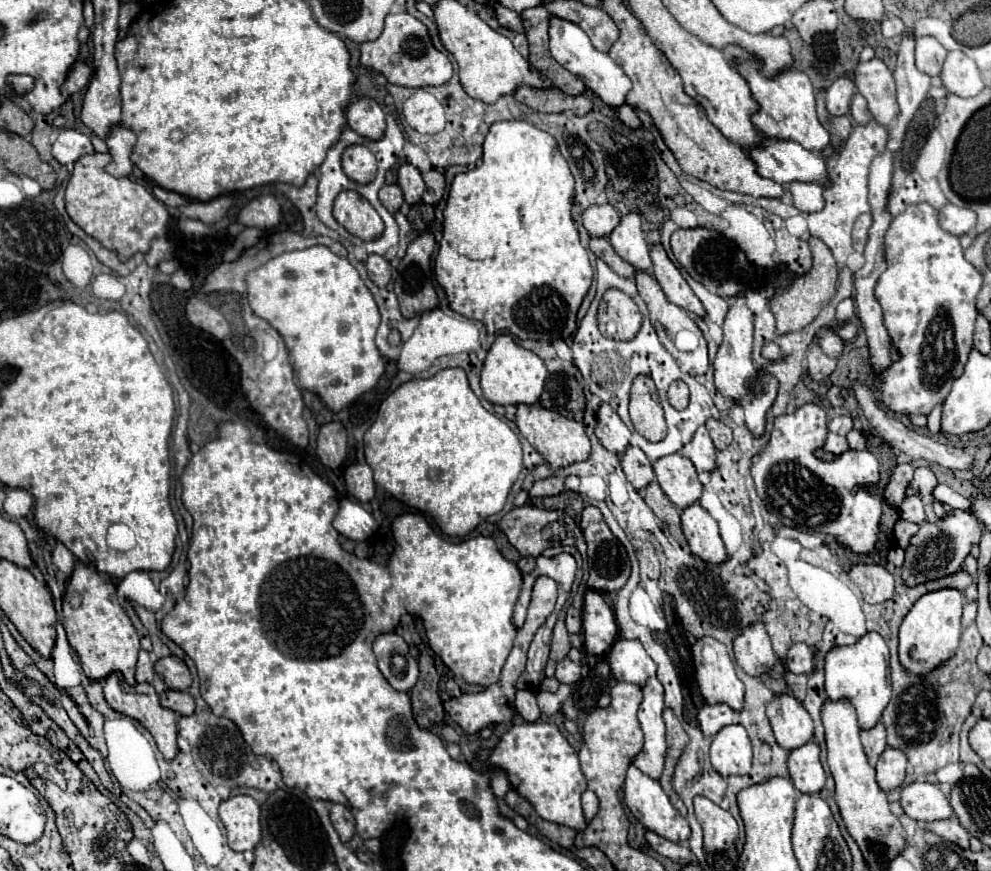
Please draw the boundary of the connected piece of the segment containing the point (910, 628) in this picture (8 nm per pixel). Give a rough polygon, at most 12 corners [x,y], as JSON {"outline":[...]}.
{"outline":[[962,591],[924,593],[900,625],[900,663],[918,675],[958,649]]}

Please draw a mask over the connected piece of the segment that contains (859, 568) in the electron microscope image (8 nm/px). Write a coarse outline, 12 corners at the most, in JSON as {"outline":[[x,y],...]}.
{"outline":[[856,565],[848,575],[866,603],[894,595],[894,577],[882,565]]}

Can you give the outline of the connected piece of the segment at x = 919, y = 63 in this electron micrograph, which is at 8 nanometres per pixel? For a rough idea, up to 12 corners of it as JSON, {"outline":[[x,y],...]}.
{"outline":[[934,37],[916,39],[916,67],[942,73],[948,51]]}

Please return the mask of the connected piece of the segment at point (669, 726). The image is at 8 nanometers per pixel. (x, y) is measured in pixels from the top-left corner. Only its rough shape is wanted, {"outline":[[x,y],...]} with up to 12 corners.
{"outline":[[664,709],[666,767],[660,785],[670,803],[686,815],[686,807],[672,789],[672,773],[688,735],[672,709]]}

